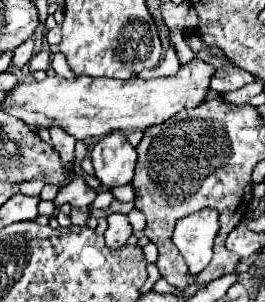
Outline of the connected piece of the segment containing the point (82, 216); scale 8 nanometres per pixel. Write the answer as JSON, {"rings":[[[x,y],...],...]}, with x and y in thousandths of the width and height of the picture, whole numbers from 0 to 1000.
{"rings":[[[317,682],[317,689],[272,689],[264,722],[272,722],[272,742],[325,748],[325,735],[332,735],[332,722],[340,722],[340,682]]]}

